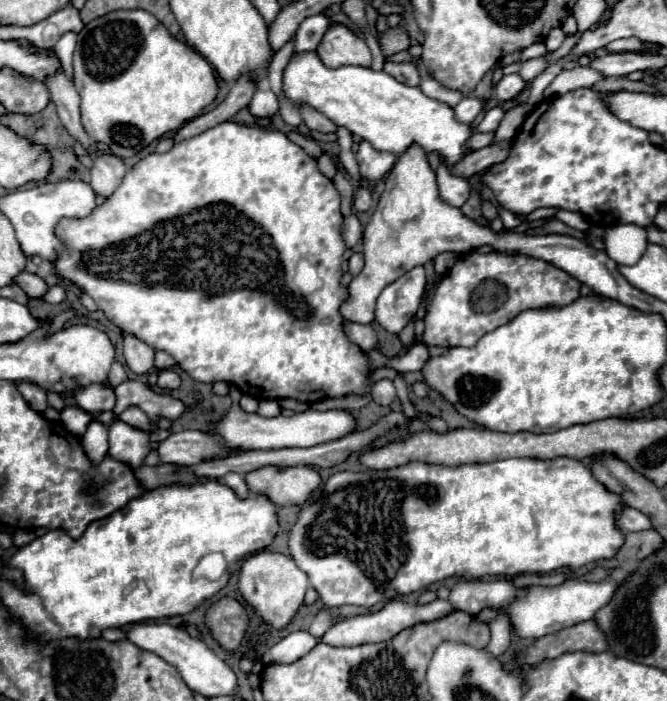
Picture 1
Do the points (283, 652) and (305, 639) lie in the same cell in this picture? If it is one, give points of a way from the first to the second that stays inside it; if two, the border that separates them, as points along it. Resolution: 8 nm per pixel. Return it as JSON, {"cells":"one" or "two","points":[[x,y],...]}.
{"cells":"one","points":[[294,648]]}

